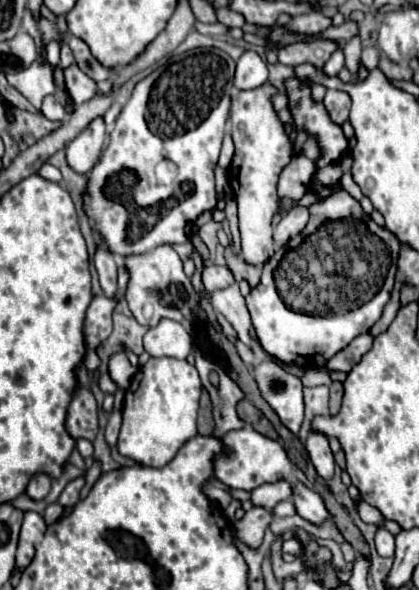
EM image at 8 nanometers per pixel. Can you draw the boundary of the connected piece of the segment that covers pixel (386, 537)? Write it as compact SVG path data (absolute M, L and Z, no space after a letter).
M380 527L376 533L376 549L382 557L394 557L394 535L384 527Z

